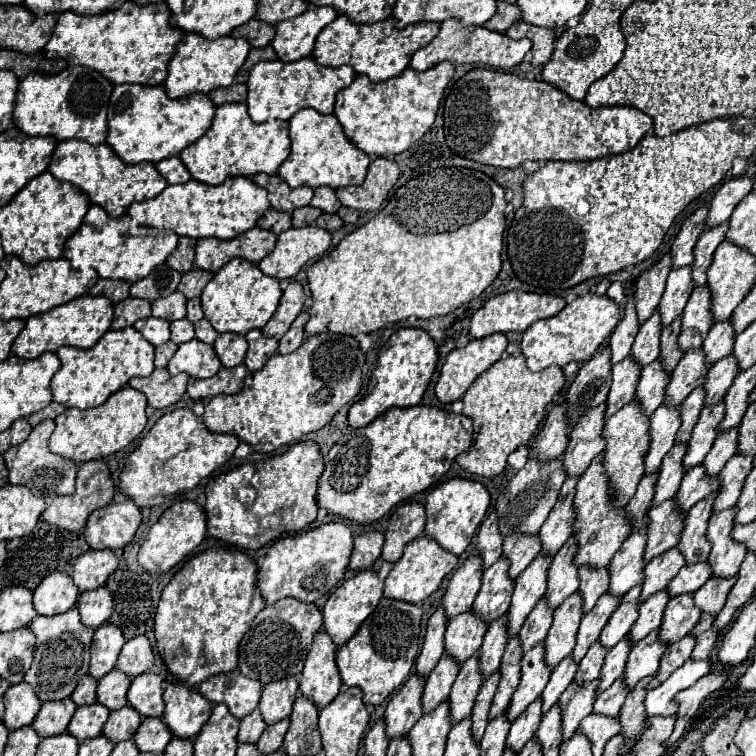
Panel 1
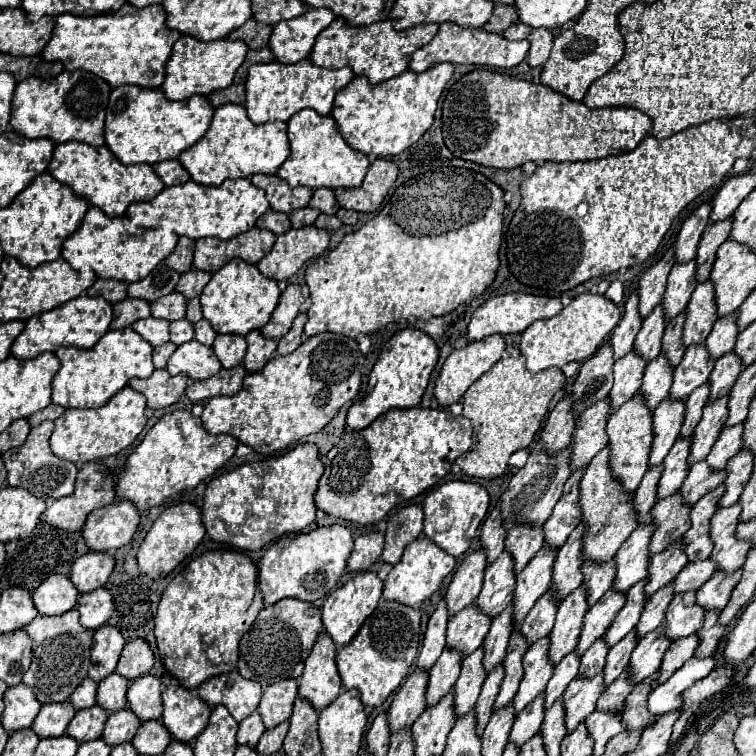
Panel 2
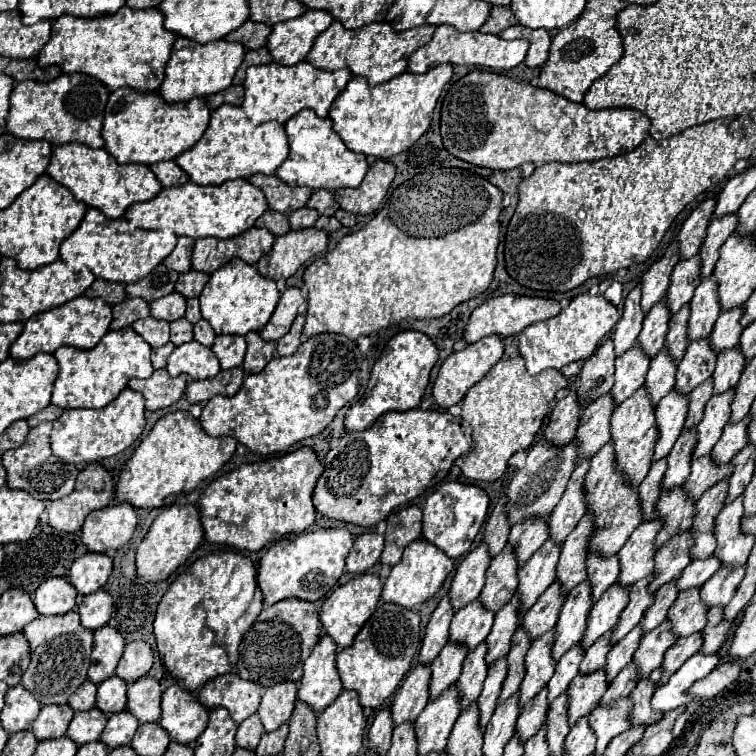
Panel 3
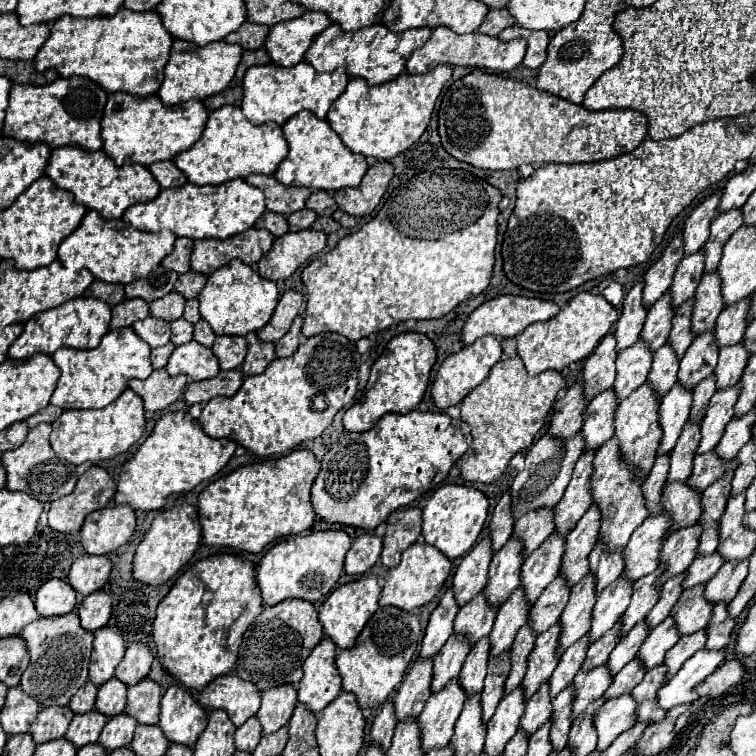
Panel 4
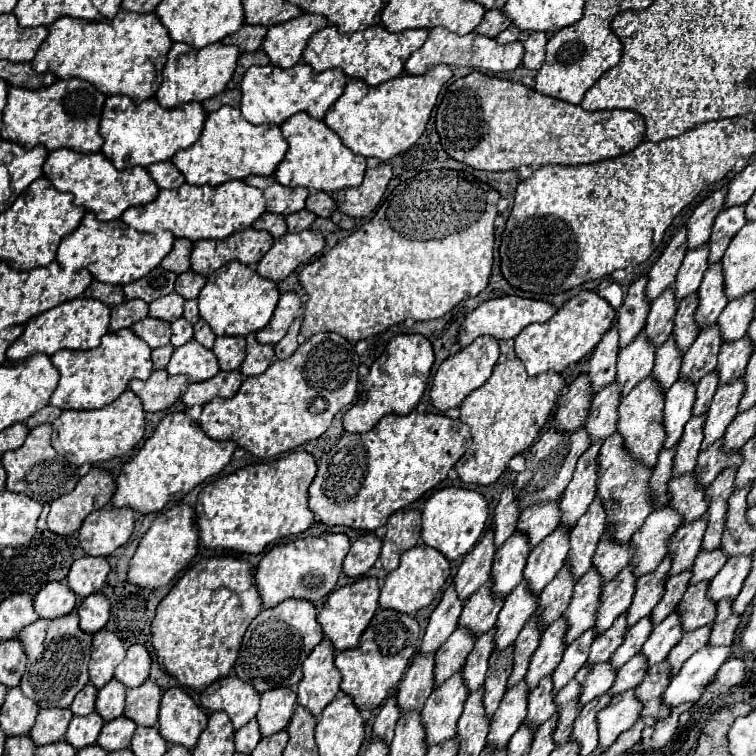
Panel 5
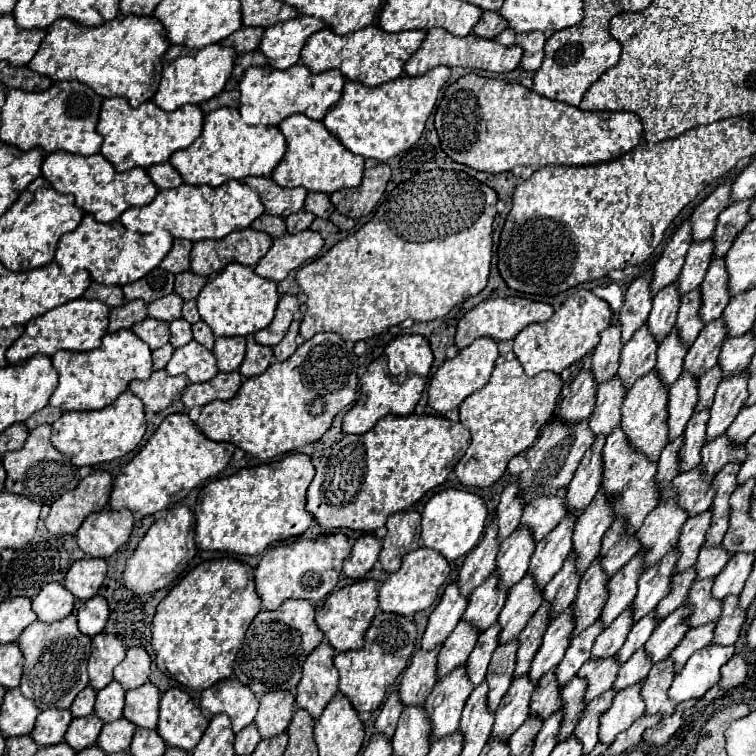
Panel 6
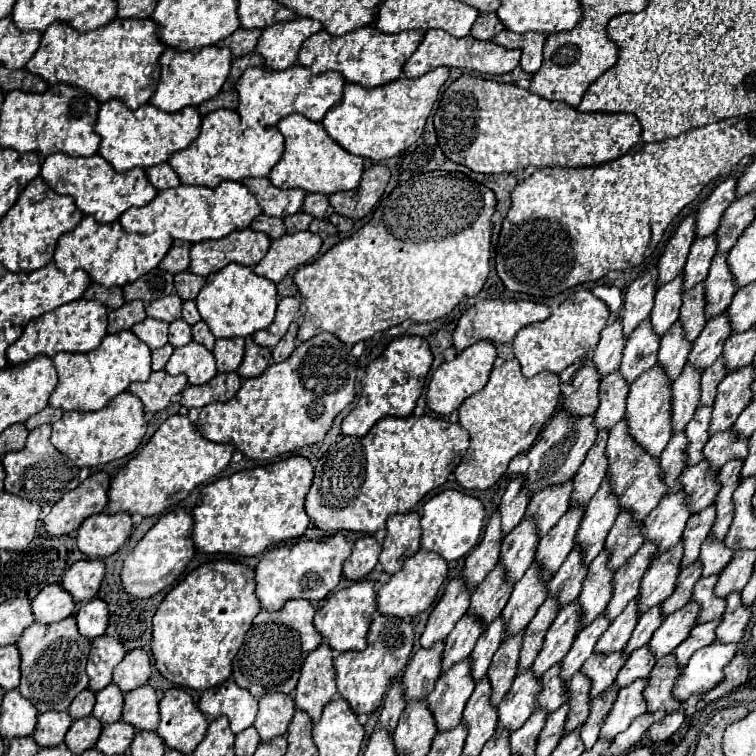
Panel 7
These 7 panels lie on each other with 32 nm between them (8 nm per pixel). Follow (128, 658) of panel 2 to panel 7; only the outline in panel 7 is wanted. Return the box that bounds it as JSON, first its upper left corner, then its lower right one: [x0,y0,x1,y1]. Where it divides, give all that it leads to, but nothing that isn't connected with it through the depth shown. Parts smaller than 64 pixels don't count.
[114,650,150,692]

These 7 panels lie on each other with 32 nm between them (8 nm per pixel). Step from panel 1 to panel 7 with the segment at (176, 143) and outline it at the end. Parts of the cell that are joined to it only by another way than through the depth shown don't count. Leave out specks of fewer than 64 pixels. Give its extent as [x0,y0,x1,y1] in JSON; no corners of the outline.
[94,100,202,172]

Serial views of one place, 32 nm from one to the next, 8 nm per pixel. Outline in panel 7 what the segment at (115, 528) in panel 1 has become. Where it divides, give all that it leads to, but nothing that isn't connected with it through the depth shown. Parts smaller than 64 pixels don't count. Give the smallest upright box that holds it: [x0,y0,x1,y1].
[76,514,132,558]

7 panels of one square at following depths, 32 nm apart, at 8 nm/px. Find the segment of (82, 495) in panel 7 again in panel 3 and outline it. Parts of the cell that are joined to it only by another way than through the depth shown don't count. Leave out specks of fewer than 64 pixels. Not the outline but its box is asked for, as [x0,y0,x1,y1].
[48,464,114,532]

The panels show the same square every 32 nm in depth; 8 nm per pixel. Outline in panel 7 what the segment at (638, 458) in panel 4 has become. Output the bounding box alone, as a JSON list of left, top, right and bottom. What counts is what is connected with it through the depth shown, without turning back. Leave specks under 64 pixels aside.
[626,364,672,456]

